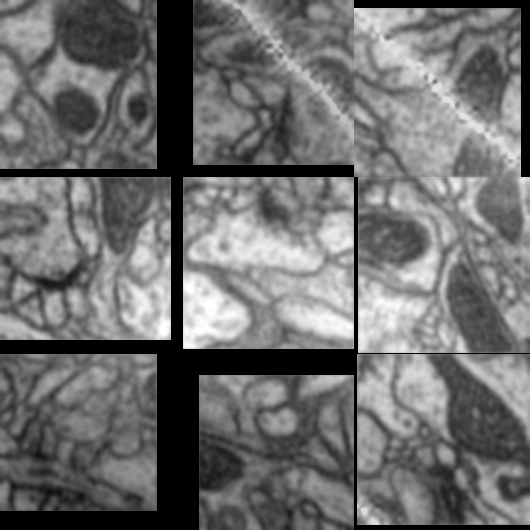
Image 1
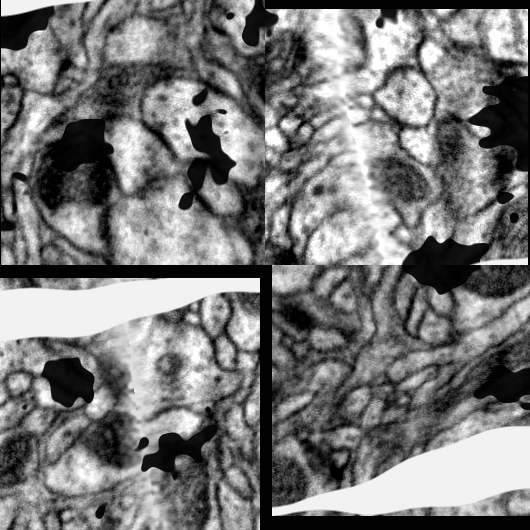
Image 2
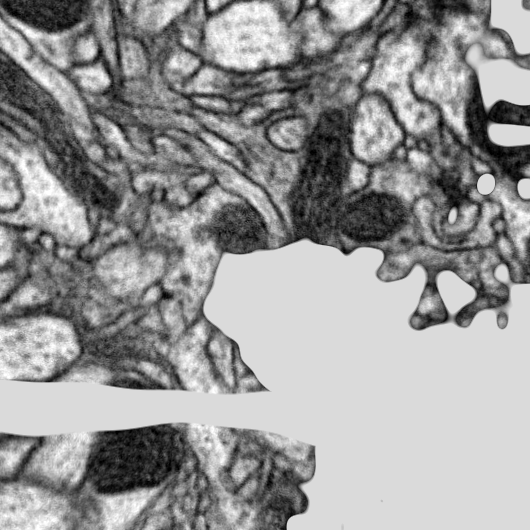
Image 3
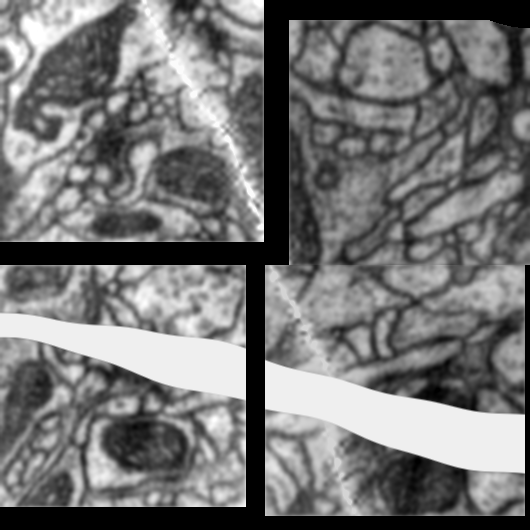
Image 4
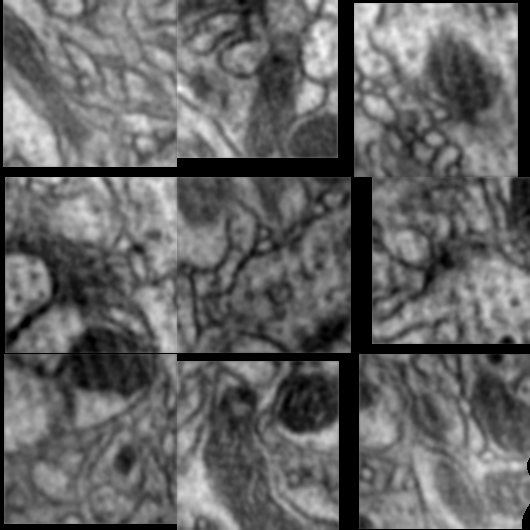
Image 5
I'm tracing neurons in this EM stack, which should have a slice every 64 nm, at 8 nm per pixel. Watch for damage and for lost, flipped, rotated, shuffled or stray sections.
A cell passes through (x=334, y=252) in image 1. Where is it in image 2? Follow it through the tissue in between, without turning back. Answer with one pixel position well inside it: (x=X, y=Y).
(x=139, y=40)

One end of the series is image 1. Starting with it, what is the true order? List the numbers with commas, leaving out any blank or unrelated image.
1, 4, 3, 5, 2

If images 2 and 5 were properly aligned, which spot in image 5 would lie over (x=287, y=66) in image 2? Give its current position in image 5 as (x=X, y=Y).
(x=447, y=80)

